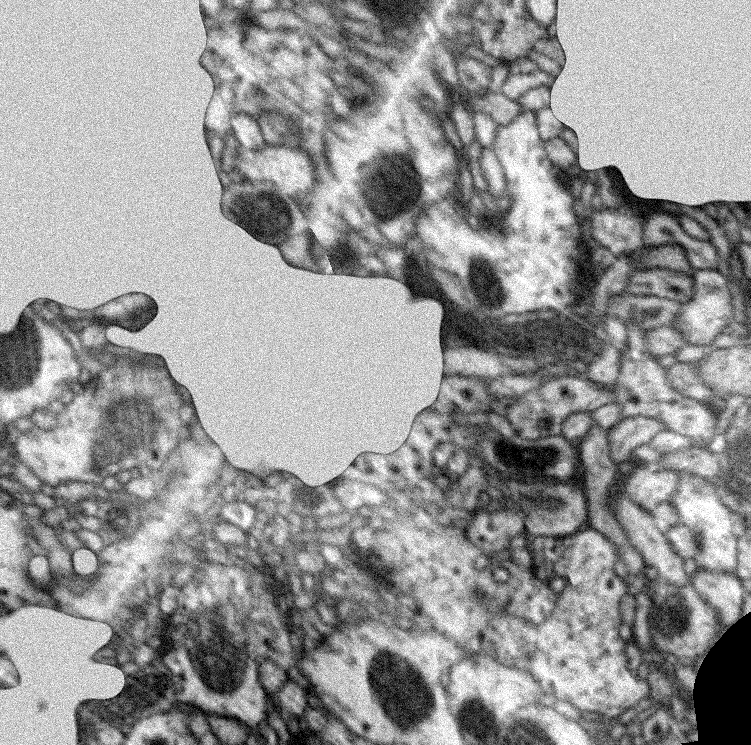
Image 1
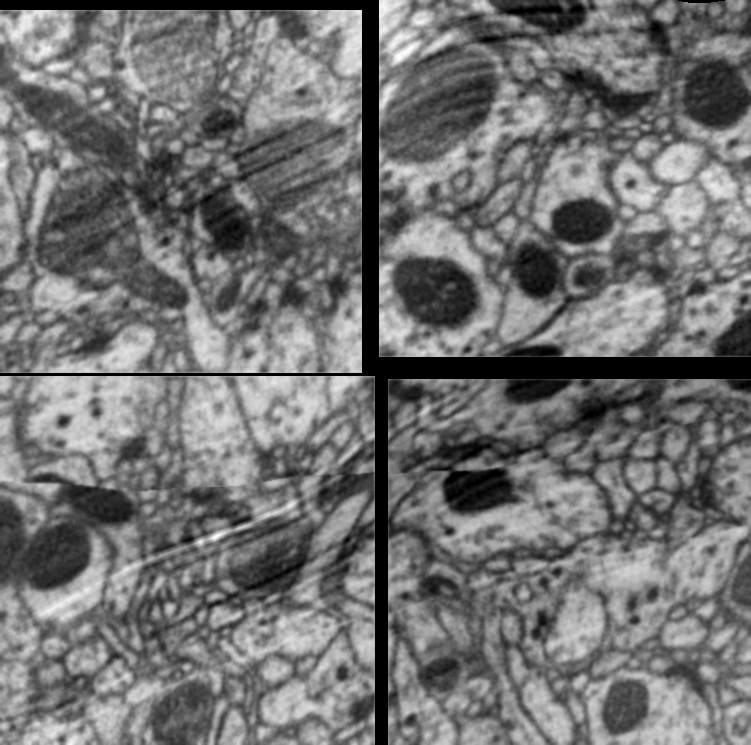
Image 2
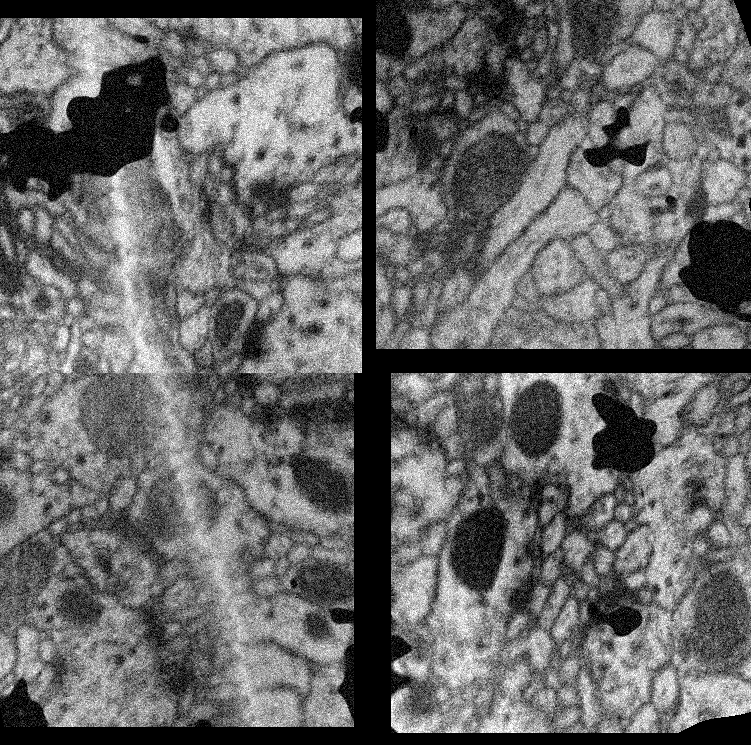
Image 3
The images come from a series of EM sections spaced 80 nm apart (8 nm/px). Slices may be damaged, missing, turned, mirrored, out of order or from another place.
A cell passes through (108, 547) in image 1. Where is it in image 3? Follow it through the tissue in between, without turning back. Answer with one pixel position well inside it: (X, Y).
(116, 347)

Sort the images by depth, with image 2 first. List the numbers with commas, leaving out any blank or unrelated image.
2, 3, 1

